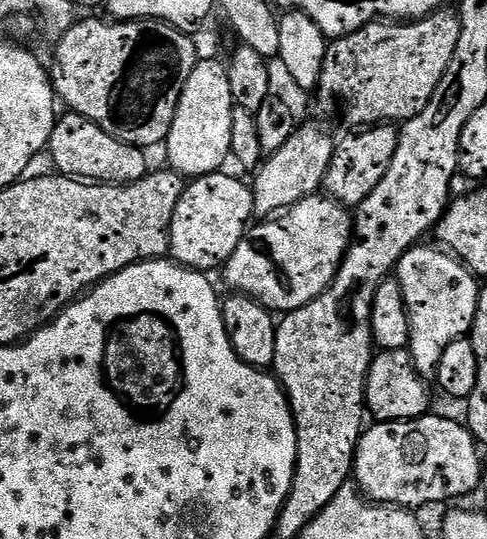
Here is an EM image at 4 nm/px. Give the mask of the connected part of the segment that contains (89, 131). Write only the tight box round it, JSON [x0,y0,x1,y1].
[49,112,148,185]

